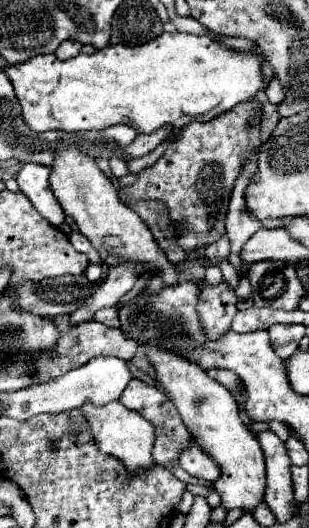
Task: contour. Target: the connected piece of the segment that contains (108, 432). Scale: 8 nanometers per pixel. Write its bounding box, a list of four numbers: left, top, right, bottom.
[82,401,154,471]

